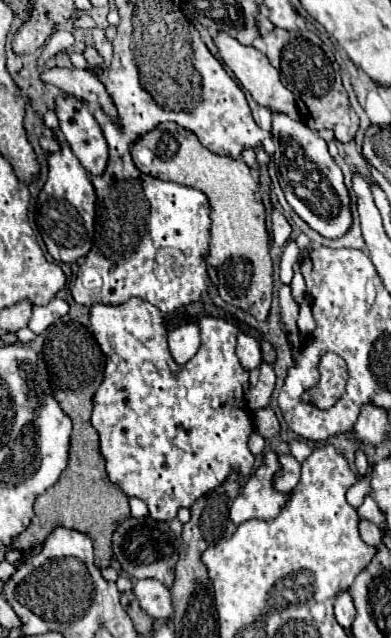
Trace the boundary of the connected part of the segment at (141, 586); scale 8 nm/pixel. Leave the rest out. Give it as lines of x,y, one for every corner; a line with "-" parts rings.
139,579
133,585
133,593
141,609
153,619
167,619
173,615
169,589
155,579

